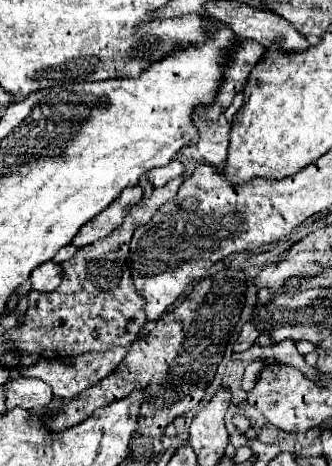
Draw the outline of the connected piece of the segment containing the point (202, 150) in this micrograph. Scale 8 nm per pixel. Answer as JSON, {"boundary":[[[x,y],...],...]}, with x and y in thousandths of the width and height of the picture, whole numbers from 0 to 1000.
{"boundary":[[[669,247],[669,255],[657,260],[590,255],[590,273],[602,281],[602,303],[584,311],[548,315],[542,333],[602,345],[602,350],[669,354],[681,345],[681,324],[687,324],[693,264]]]}

